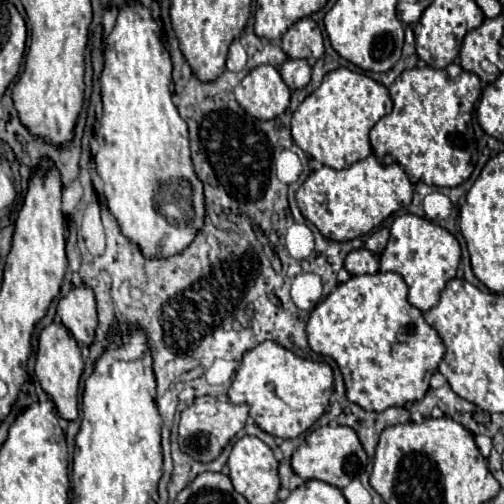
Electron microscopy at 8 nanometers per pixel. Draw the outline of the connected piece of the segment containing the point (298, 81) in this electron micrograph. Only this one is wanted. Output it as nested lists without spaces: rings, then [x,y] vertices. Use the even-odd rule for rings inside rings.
[[[286,59],[280,67],[280,75],[292,91],[302,89],[310,81],[310,65],[306,59]]]

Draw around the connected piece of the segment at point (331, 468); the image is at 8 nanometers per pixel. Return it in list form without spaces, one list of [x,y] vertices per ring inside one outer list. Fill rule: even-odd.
[[[344,425],[316,427],[292,455],[292,469],[296,475],[300,475],[302,479],[320,479],[338,489],[344,489],[352,479],[360,477],[366,469],[366,463],[368,457],[356,431]]]

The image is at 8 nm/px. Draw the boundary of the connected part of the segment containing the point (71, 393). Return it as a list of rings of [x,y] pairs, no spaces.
[[[52,323],[44,327],[44,331],[40,333],[34,371],[36,379],[40,381],[40,387],[52,397],[58,415],[66,421],[74,421],[78,417],[78,387],[80,375],[84,371],[84,361],[80,355],[80,347],[76,345],[74,337],[64,329],[64,325]]]

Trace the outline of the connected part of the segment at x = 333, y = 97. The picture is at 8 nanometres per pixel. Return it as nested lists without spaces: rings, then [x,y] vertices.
[[[338,67],[324,75],[320,87],[312,91],[294,111],[290,129],[294,143],[332,169],[346,169],[372,153],[368,133],[370,129],[392,111],[392,97],[388,89],[364,73]]]

